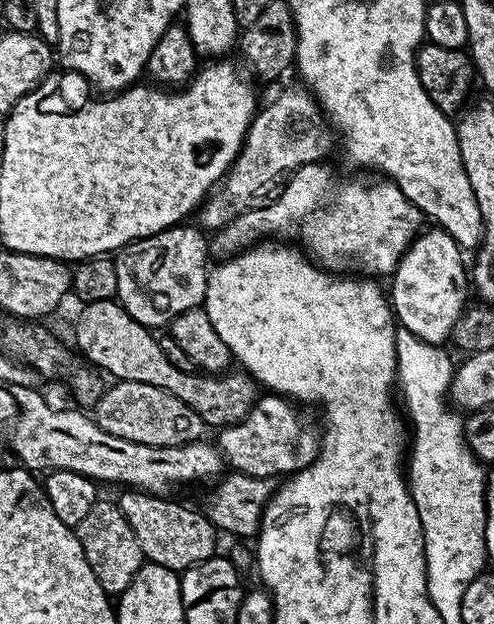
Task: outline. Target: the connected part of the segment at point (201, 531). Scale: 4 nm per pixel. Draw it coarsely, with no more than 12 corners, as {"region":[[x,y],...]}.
{"region":[[124,490],[145,561],[183,574],[217,555],[203,511]]}

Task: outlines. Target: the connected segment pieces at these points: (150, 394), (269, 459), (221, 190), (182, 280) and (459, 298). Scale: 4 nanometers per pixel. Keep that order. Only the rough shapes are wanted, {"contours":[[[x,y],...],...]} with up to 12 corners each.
{"contours":[[[129,380],[94,406],[106,434],[155,448],[206,425],[164,388]],[[259,397],[219,429],[229,469],[288,478],[309,468],[320,436],[293,401]],[[307,88],[253,116],[198,209],[215,230],[275,202],[321,159],[329,129]],[[168,228],[119,249],[118,303],[146,329],[203,305],[210,240]],[[421,231],[392,273],[403,331],[443,345],[469,303],[462,249]]]}

